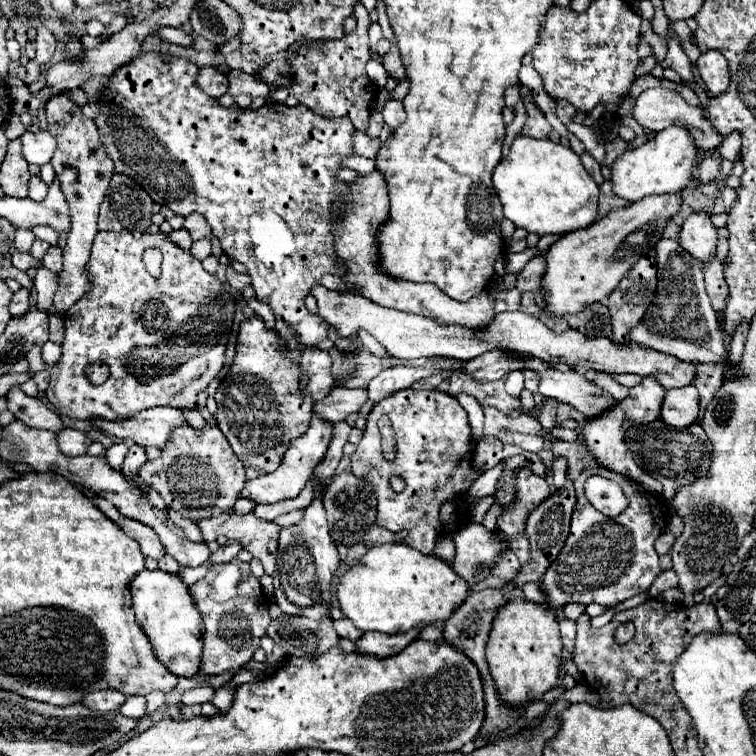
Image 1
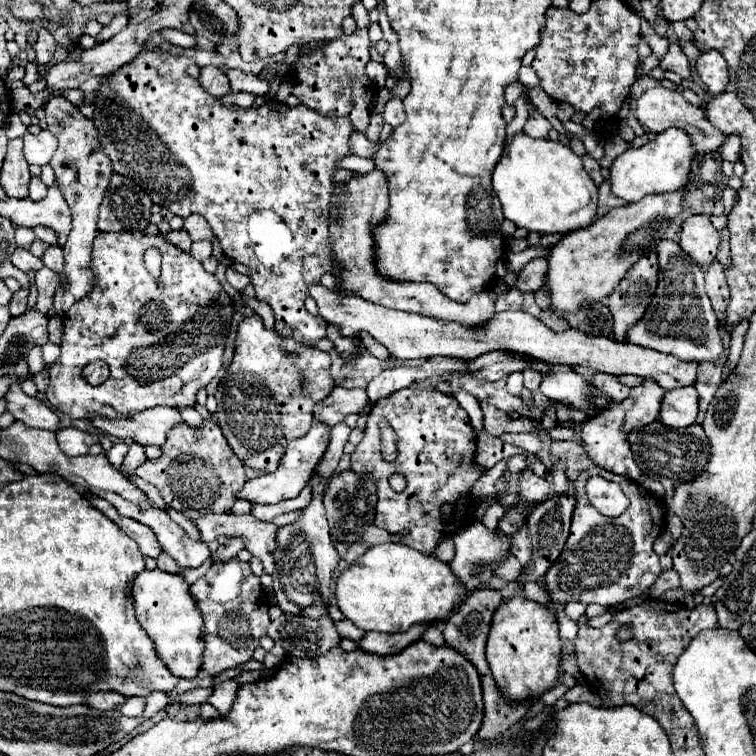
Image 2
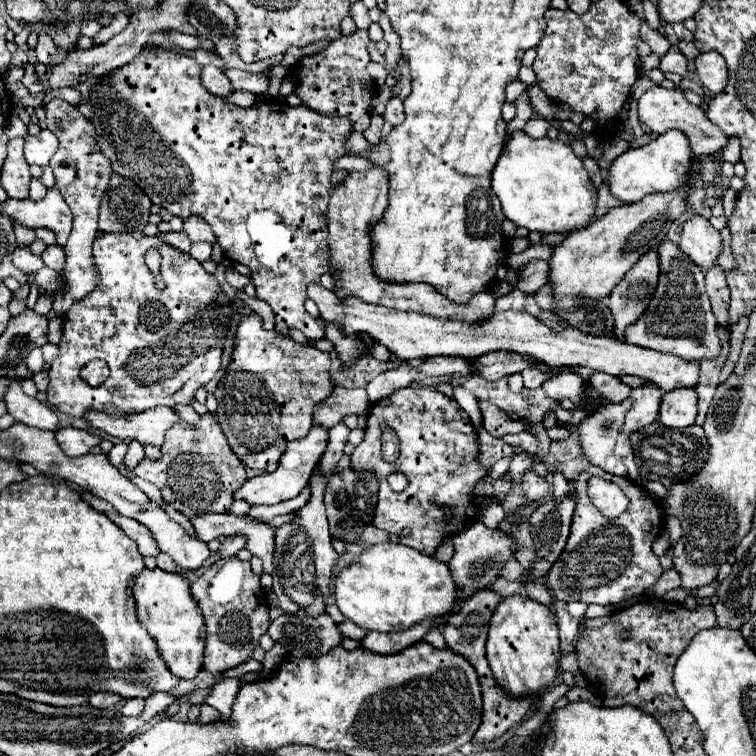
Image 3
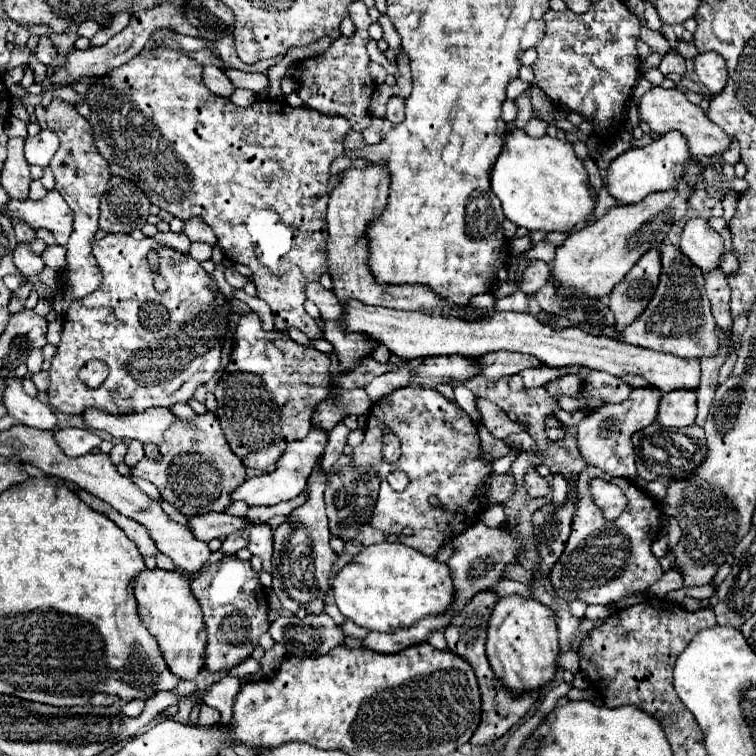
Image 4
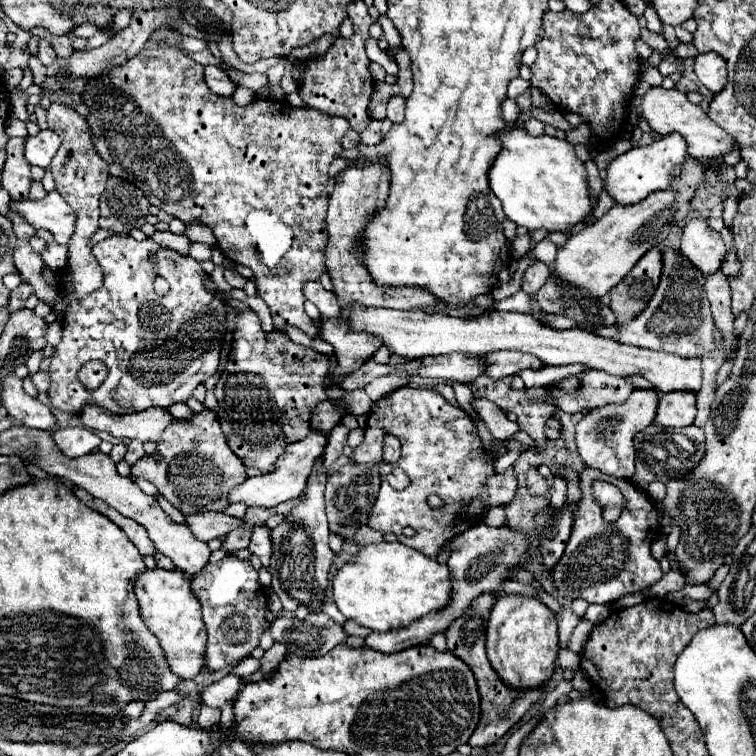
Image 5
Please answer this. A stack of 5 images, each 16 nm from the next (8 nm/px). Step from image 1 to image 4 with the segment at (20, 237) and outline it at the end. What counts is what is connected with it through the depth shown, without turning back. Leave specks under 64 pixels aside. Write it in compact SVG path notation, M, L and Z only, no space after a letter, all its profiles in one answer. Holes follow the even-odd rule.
M14 220L14 232L16 232L16 238L22 242L30 242L34 236L36 236L36 230L32 226L26 226L26 224L20 224L20 220Z

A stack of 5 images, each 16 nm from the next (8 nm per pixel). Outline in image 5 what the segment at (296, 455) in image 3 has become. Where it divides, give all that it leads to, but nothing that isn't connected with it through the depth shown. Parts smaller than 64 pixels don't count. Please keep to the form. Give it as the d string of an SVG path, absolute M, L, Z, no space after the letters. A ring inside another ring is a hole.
M310 432L304 440L296 442L296 444L288 444L288 448L284 450L284 454L276 460L276 468L274 472L268 474L260 474L260 476L252 476L246 478L244 484L236 486L232 492L228 492L228 502L244 502L248 508L258 506L258 508L274 508L282 502L294 500L302 494L302 490L306 488L306 478L316 462L316 458L324 452L326 446L326 434L322 432Z

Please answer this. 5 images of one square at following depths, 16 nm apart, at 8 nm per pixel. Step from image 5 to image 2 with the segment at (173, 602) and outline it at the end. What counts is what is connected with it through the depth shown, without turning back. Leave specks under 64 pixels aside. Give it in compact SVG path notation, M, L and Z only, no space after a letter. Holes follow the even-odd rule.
M160 568L140 572L132 586L136 618L154 640L158 656L178 678L194 678L204 652L204 624L188 588L188 582L180 574L170 574Z

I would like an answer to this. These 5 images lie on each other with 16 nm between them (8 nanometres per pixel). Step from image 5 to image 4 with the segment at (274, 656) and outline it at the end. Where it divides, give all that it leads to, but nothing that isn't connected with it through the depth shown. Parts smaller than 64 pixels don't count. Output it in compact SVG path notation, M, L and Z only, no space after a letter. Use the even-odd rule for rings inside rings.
M276 642L266 654L264 654L264 658L260 660L260 672L256 672L256 674L252 674L250 676L250 680L252 682L256 682L256 680L260 680L260 678L264 678L264 676L268 676L270 672L274 672L278 666L280 666L280 662L284 660L284 656L286 656L286 646L284 644L280 644L280 642Z

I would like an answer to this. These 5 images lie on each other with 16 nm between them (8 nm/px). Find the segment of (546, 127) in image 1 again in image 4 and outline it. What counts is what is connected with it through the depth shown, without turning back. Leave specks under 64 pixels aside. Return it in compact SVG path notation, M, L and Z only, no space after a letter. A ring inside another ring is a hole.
M531 118L530 122L524 126L524 130L530 134L530 136L544 136L546 134L546 122L538 120L538 118Z

